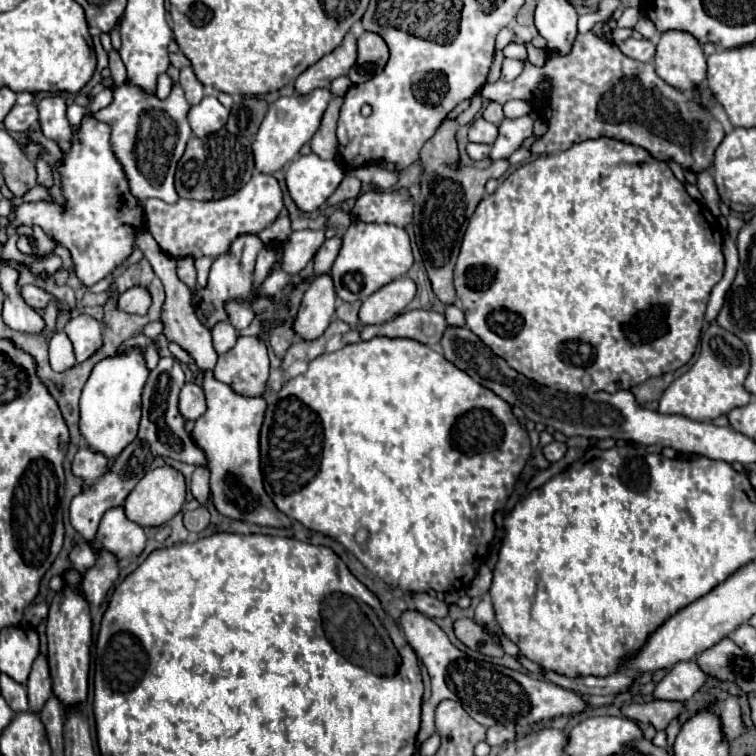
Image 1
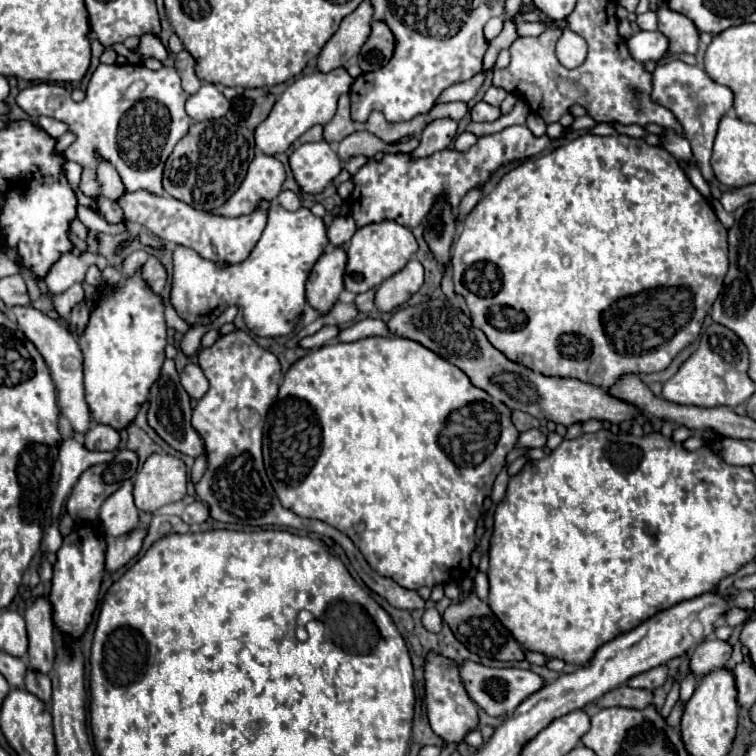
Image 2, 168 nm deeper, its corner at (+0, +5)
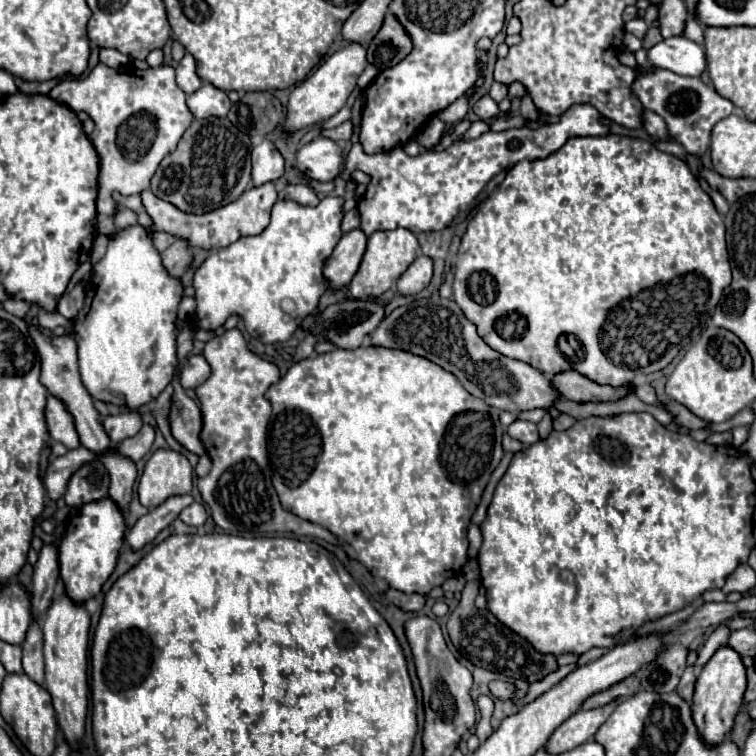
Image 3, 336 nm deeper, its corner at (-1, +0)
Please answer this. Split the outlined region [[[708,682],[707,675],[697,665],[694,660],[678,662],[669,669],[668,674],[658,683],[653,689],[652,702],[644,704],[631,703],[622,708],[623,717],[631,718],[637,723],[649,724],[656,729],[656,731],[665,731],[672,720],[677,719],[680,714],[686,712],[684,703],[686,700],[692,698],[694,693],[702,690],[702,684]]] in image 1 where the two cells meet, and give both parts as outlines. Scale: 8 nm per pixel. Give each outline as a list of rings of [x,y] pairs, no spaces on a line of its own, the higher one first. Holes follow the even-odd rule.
[[[694,660],[678,662],[653,689],[653,700],[669,700],[685,703],[708,682],[707,675]]]
[[[652,700],[644,704],[631,703],[622,708],[623,717],[631,718],[637,723],[649,724],[656,731],[665,731],[672,720],[686,712],[686,706],[679,701]]]

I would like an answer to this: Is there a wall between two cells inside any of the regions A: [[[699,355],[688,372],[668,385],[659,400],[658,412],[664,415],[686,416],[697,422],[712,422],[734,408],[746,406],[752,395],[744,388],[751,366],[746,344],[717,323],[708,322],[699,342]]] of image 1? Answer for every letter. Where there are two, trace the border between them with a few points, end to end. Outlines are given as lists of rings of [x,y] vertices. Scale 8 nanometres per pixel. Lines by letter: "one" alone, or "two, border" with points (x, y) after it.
A: one

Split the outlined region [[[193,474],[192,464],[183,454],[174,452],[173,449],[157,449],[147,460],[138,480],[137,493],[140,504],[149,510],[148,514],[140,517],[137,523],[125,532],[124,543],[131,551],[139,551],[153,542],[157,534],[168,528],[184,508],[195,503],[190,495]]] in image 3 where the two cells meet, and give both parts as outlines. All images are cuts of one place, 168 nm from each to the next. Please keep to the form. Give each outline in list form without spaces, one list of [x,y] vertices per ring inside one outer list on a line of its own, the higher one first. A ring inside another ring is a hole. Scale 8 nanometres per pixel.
[[[157,449],[138,480],[139,502],[145,508],[160,506],[172,496],[190,495],[194,467],[173,449]]]
[[[191,495],[172,496],[160,504],[160,506],[151,507],[148,514],[140,517],[137,523],[130,529],[127,529],[124,535],[124,543],[131,551],[139,551],[155,540],[161,530],[168,528],[179,513],[187,506],[194,504]]]

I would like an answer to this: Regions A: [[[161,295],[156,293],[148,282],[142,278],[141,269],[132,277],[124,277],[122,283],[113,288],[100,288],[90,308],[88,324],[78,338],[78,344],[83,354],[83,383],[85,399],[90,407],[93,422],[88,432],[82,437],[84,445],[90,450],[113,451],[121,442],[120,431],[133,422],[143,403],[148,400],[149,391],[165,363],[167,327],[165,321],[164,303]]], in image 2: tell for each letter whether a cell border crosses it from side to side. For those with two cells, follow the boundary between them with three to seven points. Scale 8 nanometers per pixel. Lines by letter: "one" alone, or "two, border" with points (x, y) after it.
A: two, border (94, 421), (109, 424), (119, 431)

